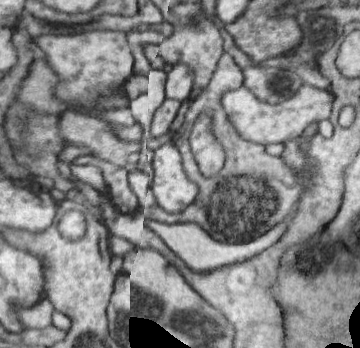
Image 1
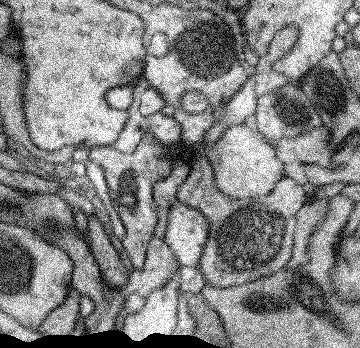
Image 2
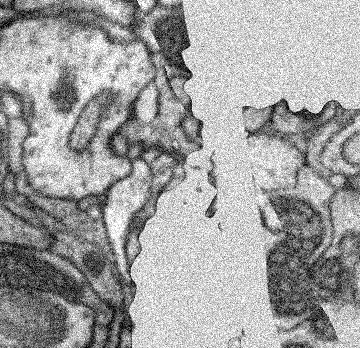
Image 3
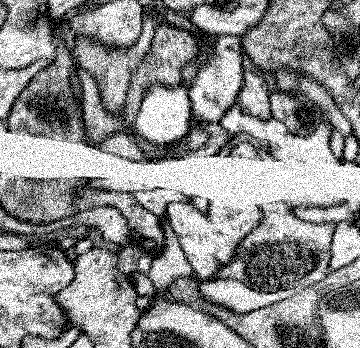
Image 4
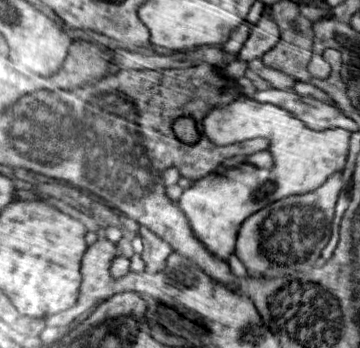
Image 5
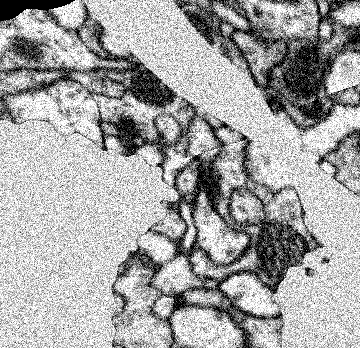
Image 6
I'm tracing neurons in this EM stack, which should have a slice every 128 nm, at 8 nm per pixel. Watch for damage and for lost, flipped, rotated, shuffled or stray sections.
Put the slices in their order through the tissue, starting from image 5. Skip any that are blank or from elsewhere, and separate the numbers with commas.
5, 4, 1, 6, 2, 3

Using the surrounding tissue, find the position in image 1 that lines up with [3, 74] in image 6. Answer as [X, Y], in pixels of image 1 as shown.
[33, 8]

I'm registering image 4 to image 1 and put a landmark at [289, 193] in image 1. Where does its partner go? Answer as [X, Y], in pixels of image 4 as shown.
[317, 259]

